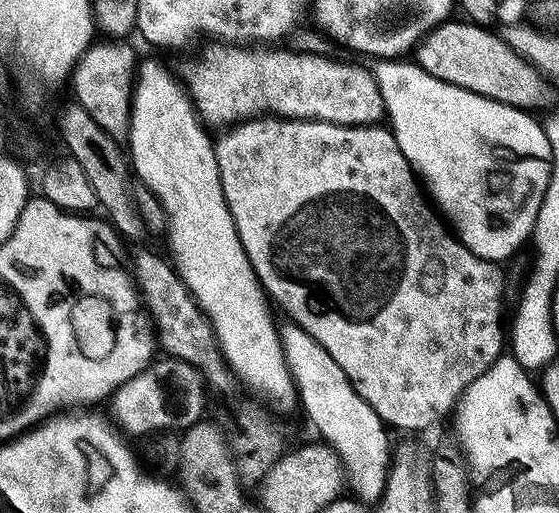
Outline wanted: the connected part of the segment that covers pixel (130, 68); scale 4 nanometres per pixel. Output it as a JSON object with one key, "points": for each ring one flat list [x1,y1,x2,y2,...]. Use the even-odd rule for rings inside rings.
{"points":[[105,39,102,42,102,45,90,44,88,51,77,60,77,66,73,68,71,74,71,86,73,85,73,93,77,96,74,97,76,104,81,105,83,111,87,111,87,115,91,115,91,119,95,119,95,123,99,123,99,127,103,127,103,131,116,139,121,139,129,132,129,108,133,105,137,61,133,59,132,47,125,45,129,43,117,39]]}

